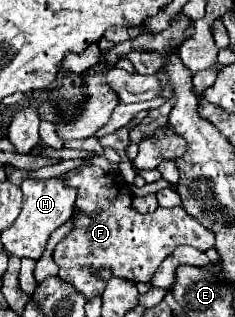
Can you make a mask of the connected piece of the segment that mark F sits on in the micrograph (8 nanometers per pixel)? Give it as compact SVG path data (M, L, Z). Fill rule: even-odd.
M87 165L61 175L67 187L77 189L73 231L65 235L53 249L53 259L59 265L59 277L71 283L85 301L103 295L107 281L97 273L109 269L115 277L133 283L151 281L157 267L181 245L191 245L199 251L209 251L215 247L215 237L199 221L185 213L183 207L163 209L155 213L141 215L131 207L133 195L131 187L123 181L119 173L103 171L101 167ZM115 193L123 193L115 197Z

